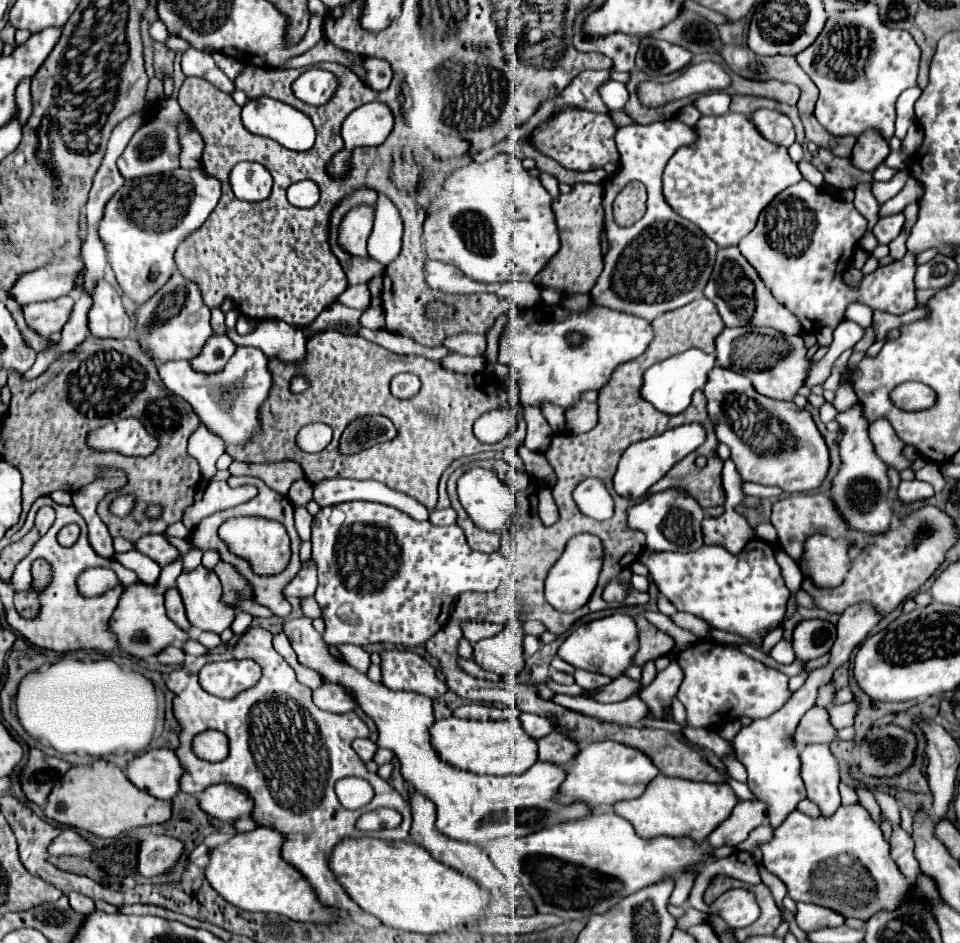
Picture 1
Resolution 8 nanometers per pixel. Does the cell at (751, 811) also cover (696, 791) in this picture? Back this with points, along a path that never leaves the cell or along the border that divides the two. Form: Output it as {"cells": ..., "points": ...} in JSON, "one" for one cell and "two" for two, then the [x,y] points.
{"cells":"two","points":[[705,844],[707,837],[724,820],[727,820],[730,814],[733,814],[739,800]]}

